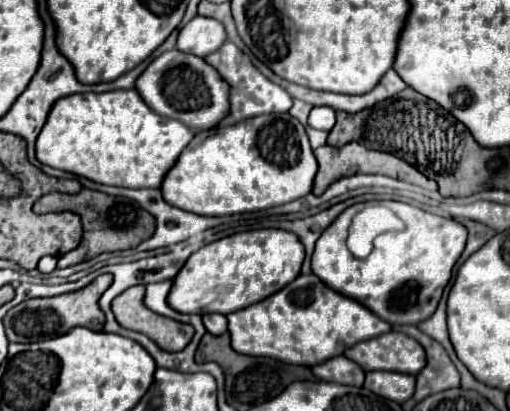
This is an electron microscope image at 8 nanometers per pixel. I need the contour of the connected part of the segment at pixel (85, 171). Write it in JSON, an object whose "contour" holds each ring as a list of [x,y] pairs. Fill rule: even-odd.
{"contour":[[[134,88],[102,94],[86,92],[64,96],[54,104],[50,120],[36,140],[36,156],[42,164],[100,184],[160,188],[166,172],[192,138],[194,132],[190,128],[178,120],[158,116]]]}

